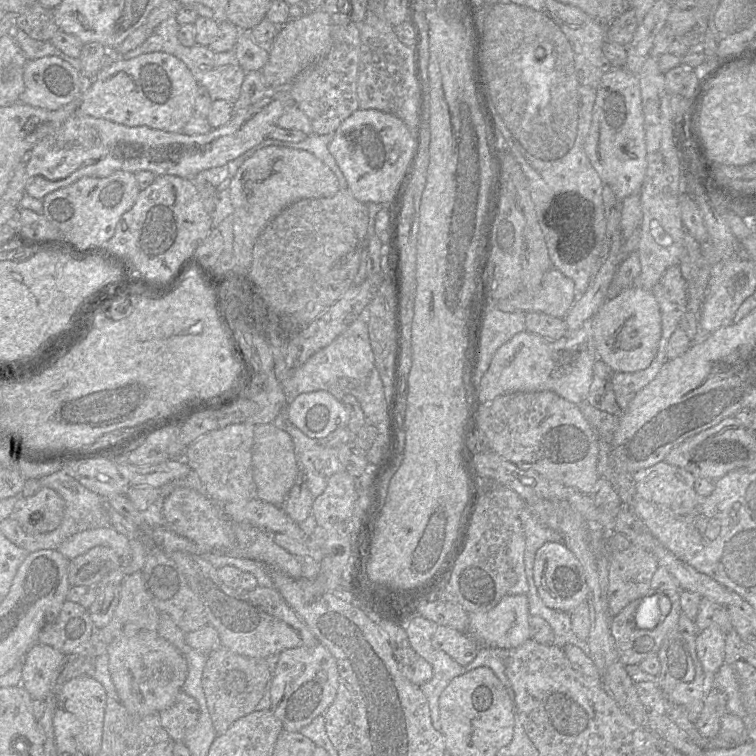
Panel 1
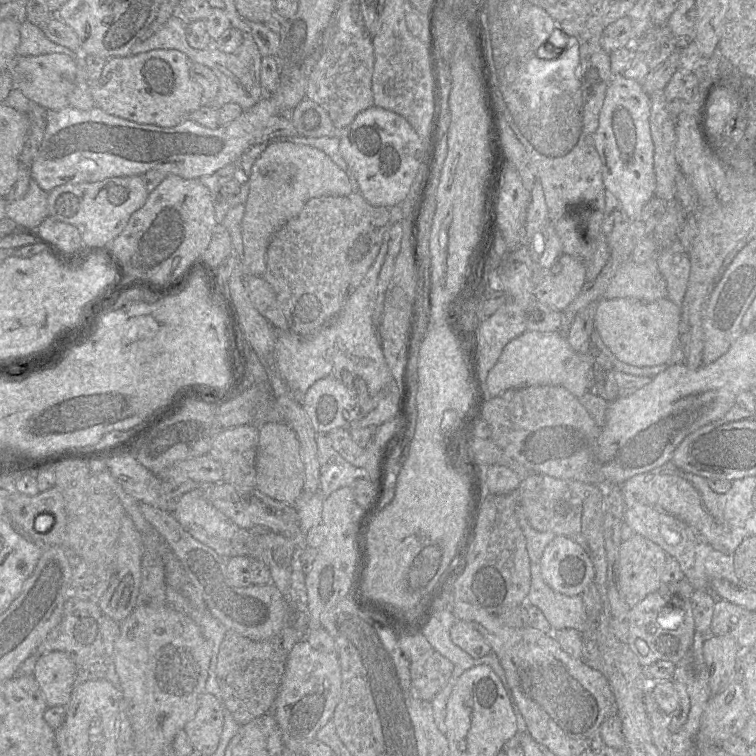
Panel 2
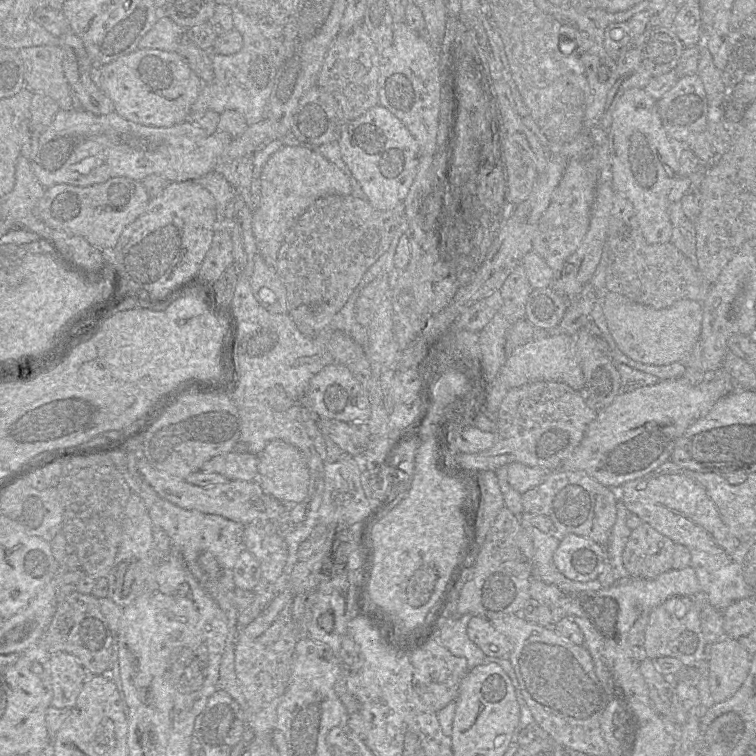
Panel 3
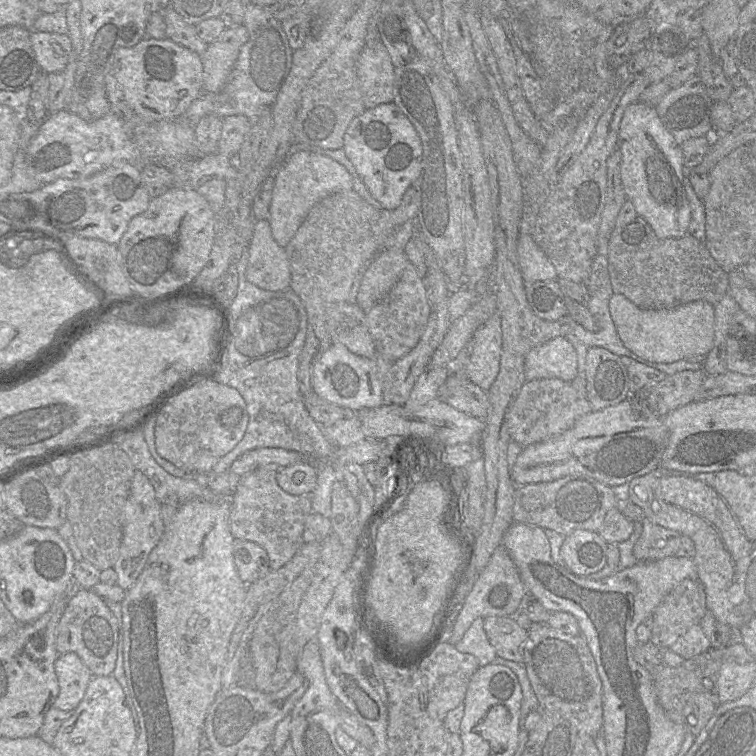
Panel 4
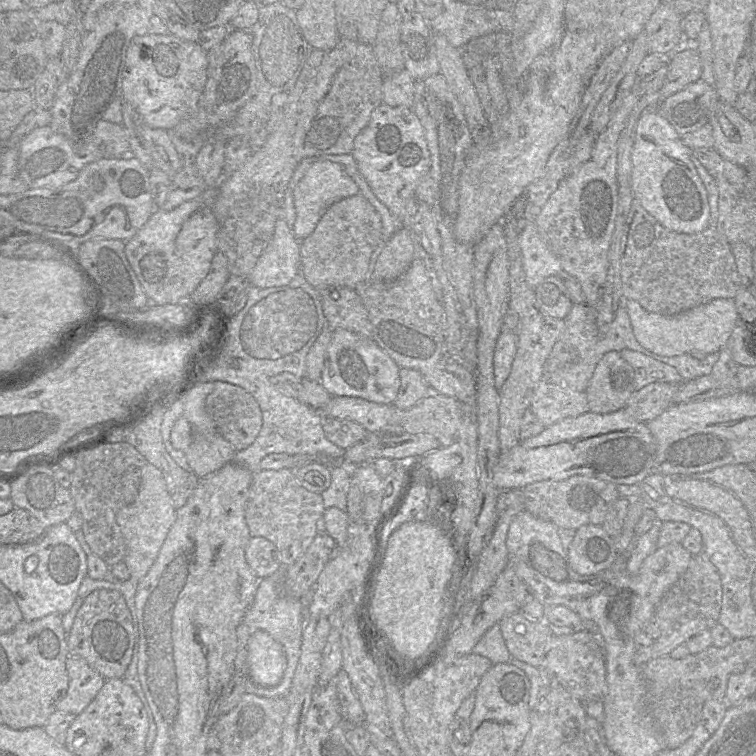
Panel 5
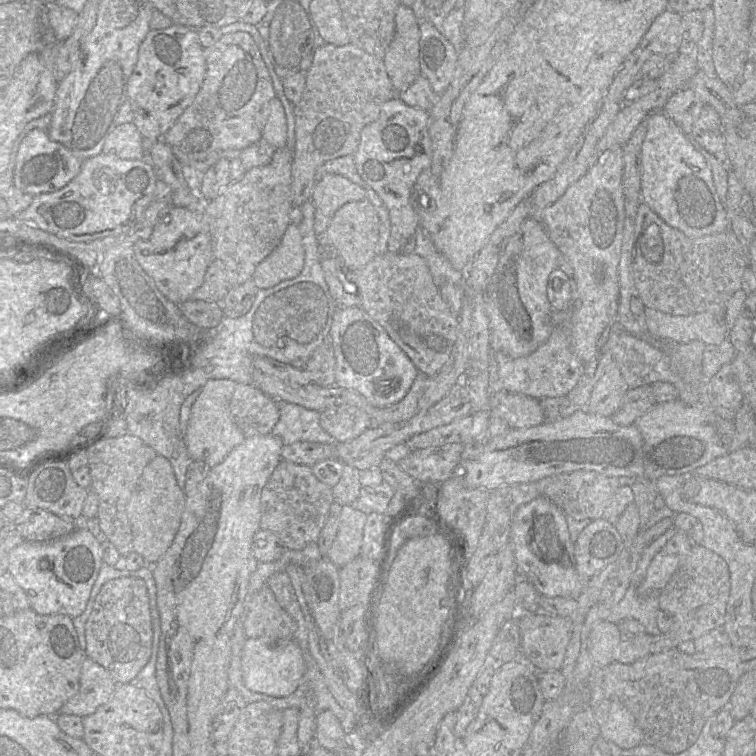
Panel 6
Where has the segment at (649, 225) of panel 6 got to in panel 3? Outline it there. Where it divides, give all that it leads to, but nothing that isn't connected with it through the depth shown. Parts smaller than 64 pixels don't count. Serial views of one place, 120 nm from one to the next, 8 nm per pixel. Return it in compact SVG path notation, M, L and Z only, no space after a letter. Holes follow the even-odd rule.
M615 194L603 250L607 252L606 290L621 294L635 303L655 309L671 306L679 300L702 303L711 284L697 267L670 242L649 244L643 237L633 204Z

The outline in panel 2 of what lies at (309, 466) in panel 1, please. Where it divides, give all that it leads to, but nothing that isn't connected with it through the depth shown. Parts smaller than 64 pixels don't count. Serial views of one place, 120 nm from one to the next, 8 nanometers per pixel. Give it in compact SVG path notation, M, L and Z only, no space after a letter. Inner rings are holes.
M316 433L315 440L320 464L319 491L324 498L341 487L352 487L358 479L369 479L365 468L353 466L333 448L327 434Z

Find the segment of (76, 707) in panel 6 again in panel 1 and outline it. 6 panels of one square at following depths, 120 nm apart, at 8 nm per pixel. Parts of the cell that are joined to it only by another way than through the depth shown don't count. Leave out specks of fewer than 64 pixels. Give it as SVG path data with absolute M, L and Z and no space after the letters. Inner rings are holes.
M36 643L29 649L23 658L20 685L33 701L42 701L55 693L64 661L65 655L48 645Z

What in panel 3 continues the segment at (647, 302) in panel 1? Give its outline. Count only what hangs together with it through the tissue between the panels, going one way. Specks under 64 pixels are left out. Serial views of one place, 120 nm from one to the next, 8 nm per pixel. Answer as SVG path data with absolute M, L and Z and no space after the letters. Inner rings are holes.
M607 292L603 302L606 323L618 349L634 361L649 365L667 365L690 354L701 334L702 303L685 299L663 309L638 304L614 292Z

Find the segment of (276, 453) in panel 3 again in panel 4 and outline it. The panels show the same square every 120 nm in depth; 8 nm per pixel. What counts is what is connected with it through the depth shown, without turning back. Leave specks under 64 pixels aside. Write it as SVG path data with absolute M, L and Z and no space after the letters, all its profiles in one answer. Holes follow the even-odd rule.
M303 461L276 471L278 485L295 496L312 495L317 486L318 472L313 462Z

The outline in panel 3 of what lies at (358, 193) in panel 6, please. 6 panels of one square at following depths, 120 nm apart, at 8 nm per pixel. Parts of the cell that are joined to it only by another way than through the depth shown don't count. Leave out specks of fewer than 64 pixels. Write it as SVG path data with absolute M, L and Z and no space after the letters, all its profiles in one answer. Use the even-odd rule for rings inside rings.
M285 146L272 154L259 180L261 199L252 213L252 231L258 253L270 266L275 266L288 232L310 205L328 195L351 195L350 182L336 165L321 154L301 147Z

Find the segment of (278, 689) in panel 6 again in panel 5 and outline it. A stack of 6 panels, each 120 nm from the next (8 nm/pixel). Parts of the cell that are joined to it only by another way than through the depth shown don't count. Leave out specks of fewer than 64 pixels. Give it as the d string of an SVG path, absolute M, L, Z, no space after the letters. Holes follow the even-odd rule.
M257 630L249 637L246 674L254 683L265 687L278 685L286 665L282 645L268 632Z

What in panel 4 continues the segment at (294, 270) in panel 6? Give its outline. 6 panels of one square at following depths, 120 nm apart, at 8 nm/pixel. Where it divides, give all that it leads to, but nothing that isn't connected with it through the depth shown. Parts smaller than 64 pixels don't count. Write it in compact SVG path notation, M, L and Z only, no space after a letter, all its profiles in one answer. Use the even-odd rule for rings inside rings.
M267 220L255 222L248 254L246 279L251 284L273 292L289 288L291 281L289 259L285 248L279 246L273 238Z

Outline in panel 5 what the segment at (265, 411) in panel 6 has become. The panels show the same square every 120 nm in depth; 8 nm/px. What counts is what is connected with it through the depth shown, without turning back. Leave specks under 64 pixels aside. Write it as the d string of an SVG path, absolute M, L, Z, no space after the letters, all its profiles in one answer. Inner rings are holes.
M215 381L215 388L206 397L205 407L219 433L236 452L255 441L262 426L262 413L257 401L246 390L228 382Z

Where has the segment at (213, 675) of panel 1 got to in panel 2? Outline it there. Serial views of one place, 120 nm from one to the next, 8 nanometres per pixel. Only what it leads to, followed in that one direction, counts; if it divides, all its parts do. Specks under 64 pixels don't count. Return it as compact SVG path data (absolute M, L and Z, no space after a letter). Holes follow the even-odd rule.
M227 631L217 656L216 676L221 689L221 701L233 719L241 726L267 714L276 700L288 656L281 636L253 641Z

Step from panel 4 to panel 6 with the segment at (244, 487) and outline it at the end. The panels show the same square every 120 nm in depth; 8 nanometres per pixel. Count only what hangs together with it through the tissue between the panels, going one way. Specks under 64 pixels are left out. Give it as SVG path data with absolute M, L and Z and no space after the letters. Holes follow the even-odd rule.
M281 460L261 492L260 529L276 534L286 549L302 550L309 543L317 542L333 502L332 488L316 478L311 466Z

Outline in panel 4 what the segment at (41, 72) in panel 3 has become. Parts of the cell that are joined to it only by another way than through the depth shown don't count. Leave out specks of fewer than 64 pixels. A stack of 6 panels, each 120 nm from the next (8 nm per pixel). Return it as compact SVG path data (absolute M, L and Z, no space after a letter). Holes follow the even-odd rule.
M32 31L30 41L41 72L60 72L72 58L72 43L68 35Z

